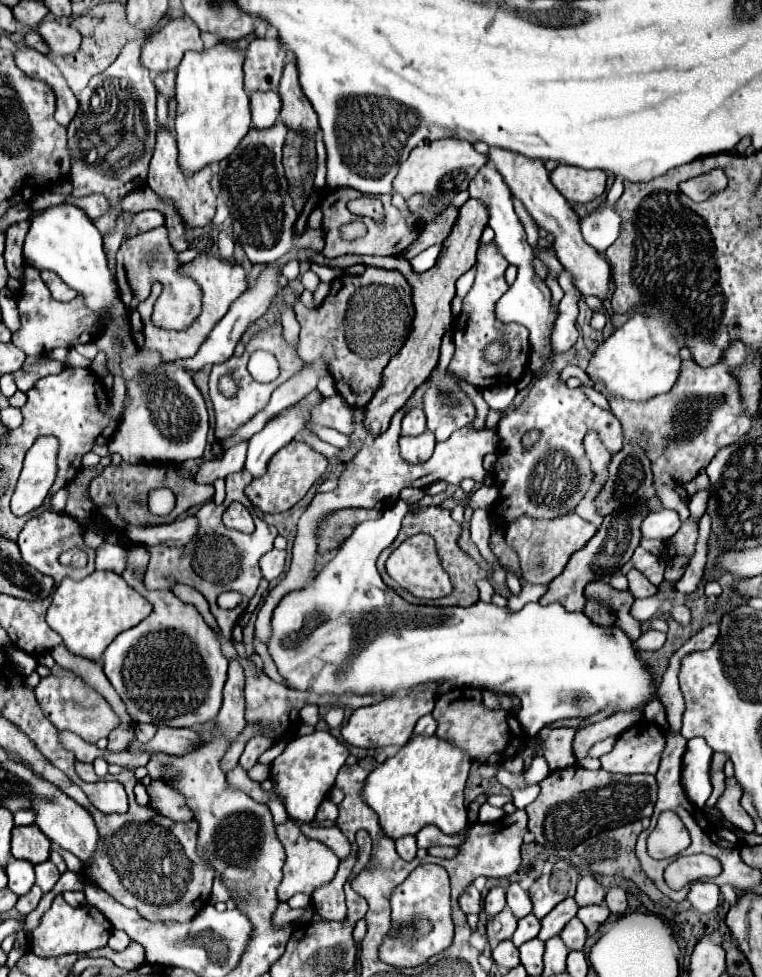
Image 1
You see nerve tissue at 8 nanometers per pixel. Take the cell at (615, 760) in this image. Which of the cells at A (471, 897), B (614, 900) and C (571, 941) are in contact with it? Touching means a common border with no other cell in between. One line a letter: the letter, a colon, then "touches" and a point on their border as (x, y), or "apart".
A: apart
B: apart
C: apart

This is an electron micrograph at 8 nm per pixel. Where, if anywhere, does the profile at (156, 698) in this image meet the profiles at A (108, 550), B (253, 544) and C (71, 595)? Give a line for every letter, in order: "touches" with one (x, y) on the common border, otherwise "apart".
A: touches (126, 560)
B: touches (147, 587)
C: touches (139, 621)

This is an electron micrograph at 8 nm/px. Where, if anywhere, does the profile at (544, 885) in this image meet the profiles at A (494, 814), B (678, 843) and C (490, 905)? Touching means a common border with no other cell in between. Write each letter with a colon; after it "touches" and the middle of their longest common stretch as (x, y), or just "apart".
A: apart
B: apart
C: apart

